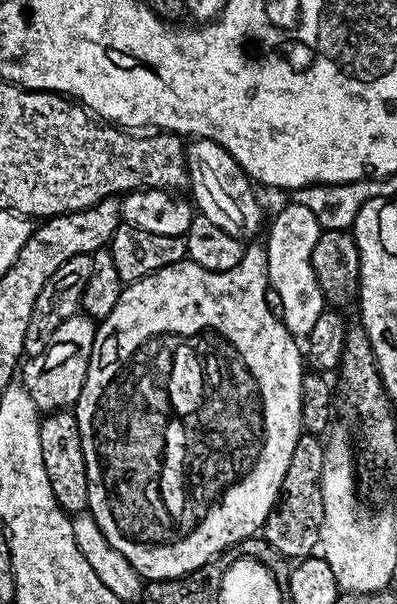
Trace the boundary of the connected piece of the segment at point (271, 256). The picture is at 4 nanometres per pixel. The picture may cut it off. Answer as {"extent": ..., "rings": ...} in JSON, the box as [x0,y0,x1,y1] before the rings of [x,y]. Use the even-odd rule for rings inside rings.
{"extent":[264,201,327,337],"rings":[[[289,201],[274,217],[273,224],[269,227],[269,243],[264,244],[269,286],[274,287],[283,300],[283,315],[280,320],[295,337],[307,337],[319,313],[327,310],[325,295],[319,289],[319,281],[311,265],[311,249],[315,249],[315,241],[319,241],[322,230],[311,209],[299,205],[296,201]]]}

